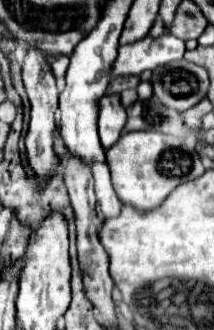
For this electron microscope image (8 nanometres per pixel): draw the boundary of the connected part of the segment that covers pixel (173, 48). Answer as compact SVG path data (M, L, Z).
M168 32L152 38L144 36L138 42L124 44L118 50L118 58L112 66L112 74L142 74L146 70L154 70L172 60L180 60L184 56L184 42Z

